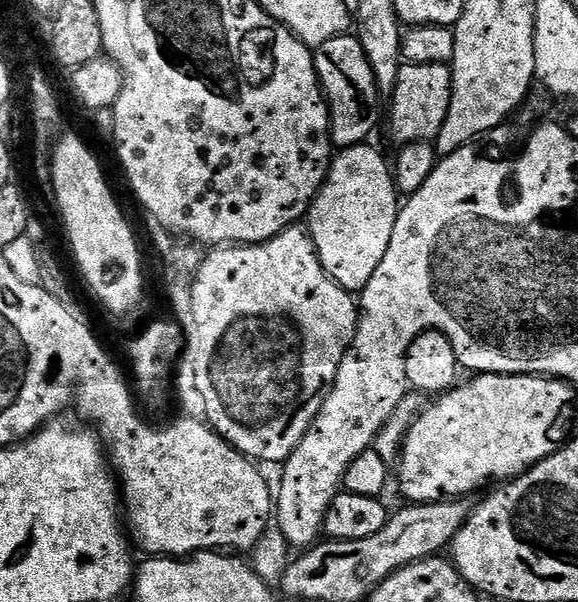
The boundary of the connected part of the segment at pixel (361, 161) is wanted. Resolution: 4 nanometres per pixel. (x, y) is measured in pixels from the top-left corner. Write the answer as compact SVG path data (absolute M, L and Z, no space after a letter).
M369 143L341 149L331 159L322 189L310 203L308 231L324 270L344 291L360 294L372 282L376 266L388 254L392 230L400 207L400 193L394 187L394 173Z

